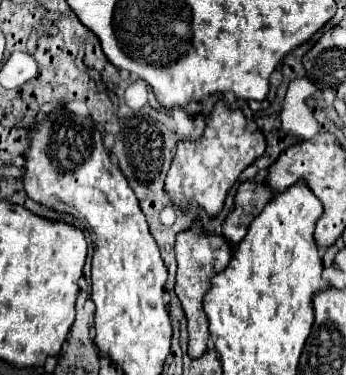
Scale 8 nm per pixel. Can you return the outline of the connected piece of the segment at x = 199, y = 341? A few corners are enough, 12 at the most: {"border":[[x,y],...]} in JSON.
{"border":[[198,225],[176,237],[176,297],[188,319],[188,355],[208,345],[202,309],[230,245]]}

